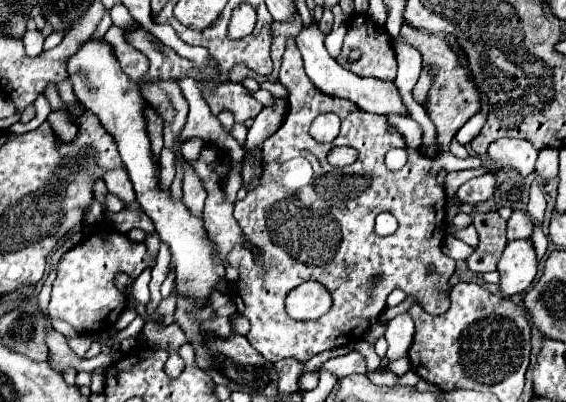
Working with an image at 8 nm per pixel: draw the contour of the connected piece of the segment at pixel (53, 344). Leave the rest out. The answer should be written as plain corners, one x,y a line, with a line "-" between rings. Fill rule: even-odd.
54,328
48,330
46,344
50,348
48,364
54,366
60,374
64,374
66,368
74,368
76,372
80,372
80,370
92,372
92,370
96,370
102,364
112,364
112,358
108,354
98,354
98,356
94,356
90,360
84,360
84,358
76,356
74,350
68,346
68,340
60,332
56,332

